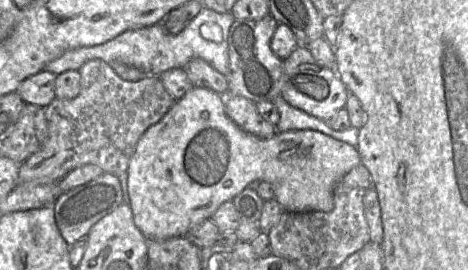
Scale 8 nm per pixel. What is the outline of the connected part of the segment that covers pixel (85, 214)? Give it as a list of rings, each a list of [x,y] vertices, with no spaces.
[[[104,172],[99,177],[58,196],[53,203],[55,222],[66,243],[72,246],[86,236],[95,223],[122,203],[122,189],[118,176]]]

